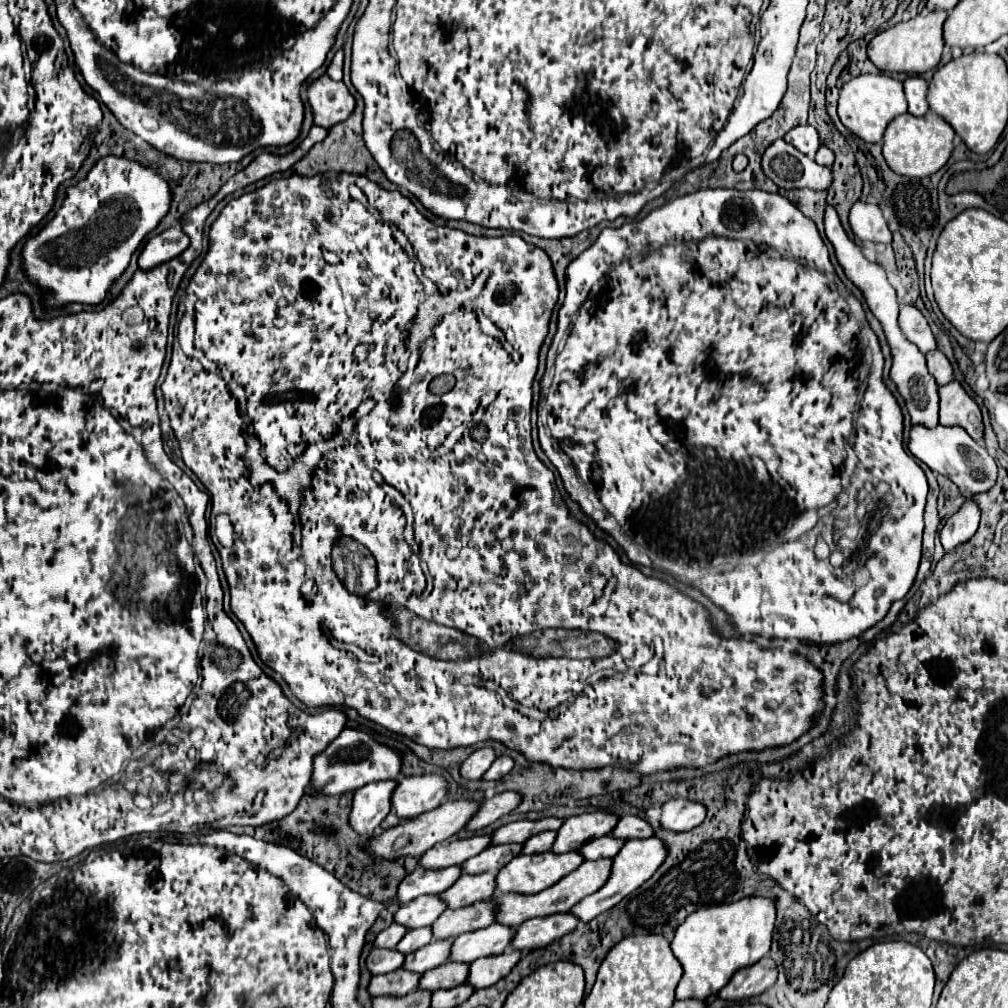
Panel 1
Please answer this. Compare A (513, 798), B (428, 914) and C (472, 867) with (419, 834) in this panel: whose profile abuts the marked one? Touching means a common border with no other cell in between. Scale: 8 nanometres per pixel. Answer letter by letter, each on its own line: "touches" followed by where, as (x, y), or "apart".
A: touches (474, 815)
B: apart
C: apart

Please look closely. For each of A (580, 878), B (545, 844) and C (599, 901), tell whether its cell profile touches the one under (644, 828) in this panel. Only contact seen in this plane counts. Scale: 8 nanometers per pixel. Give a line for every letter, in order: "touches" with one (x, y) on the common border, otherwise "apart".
A: apart
B: apart
C: touches (640, 837)

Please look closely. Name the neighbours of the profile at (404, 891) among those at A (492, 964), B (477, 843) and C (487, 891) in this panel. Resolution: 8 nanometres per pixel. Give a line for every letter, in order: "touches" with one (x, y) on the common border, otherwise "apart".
A: apart
B: touches (440, 867)
C: touches (451, 885)

